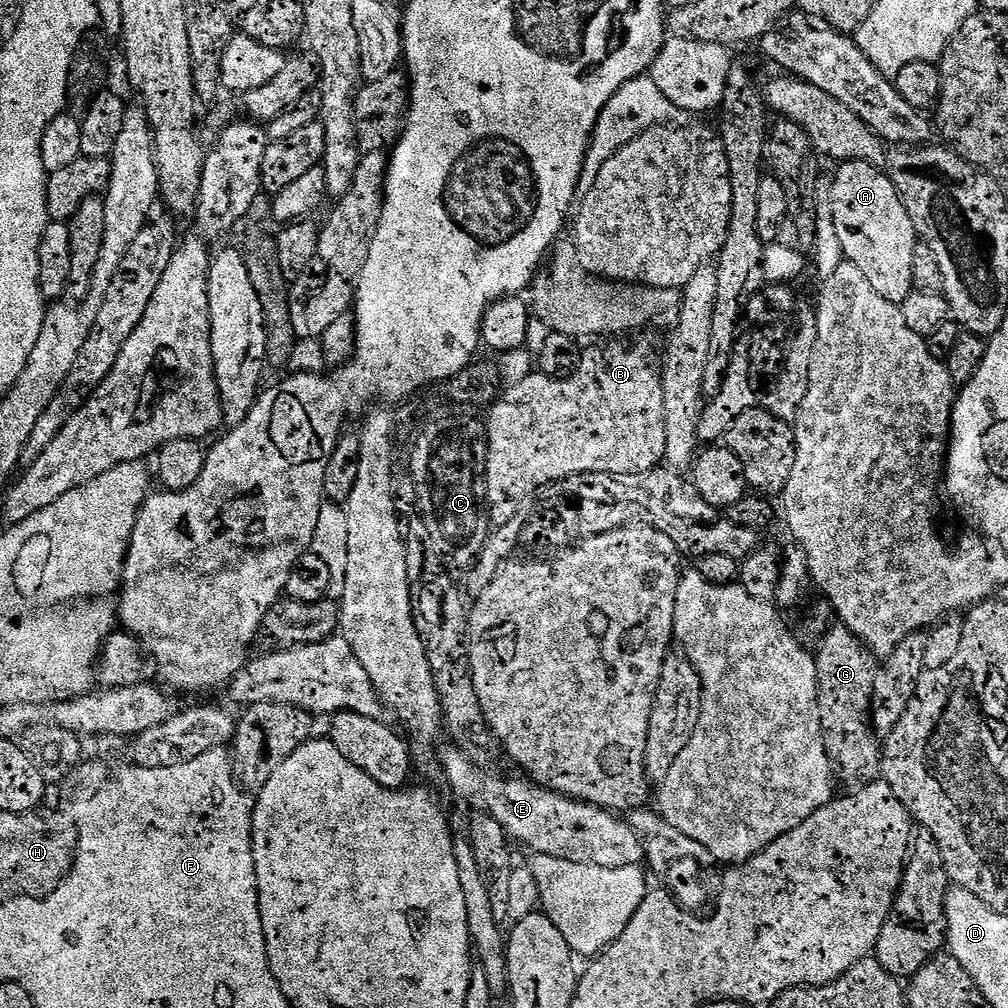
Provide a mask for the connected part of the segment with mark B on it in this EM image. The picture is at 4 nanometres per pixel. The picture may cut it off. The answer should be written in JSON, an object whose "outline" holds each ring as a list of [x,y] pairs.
{"outline":[[[608,344],[605,348],[592,348],[580,357],[580,365],[576,370],[563,378],[545,374],[531,374],[521,381],[512,384],[511,395],[507,403],[500,404],[492,415],[492,456],[488,465],[488,479],[491,484],[492,519],[497,525],[504,524],[513,518],[515,511],[525,501],[531,501],[539,488],[547,484],[555,485],[567,479],[568,476],[582,474],[583,472],[606,472],[613,476],[635,476],[639,472],[648,472],[657,467],[665,459],[666,454],[666,411],[663,406],[663,378],[661,369],[652,365],[648,352],[644,348],[627,348],[624,344]]]}

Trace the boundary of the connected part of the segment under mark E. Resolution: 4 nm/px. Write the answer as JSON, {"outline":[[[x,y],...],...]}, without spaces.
{"outline":[[[458,746],[451,747],[439,749],[438,762],[444,766],[453,790],[472,804],[473,809],[482,809],[495,818],[513,841],[522,842],[537,855],[562,857],[566,861],[605,866],[606,869],[643,863],[643,841],[625,819],[622,821],[608,811],[590,805],[593,803],[545,790],[527,779],[503,780],[500,776],[487,776],[473,757]]]}

